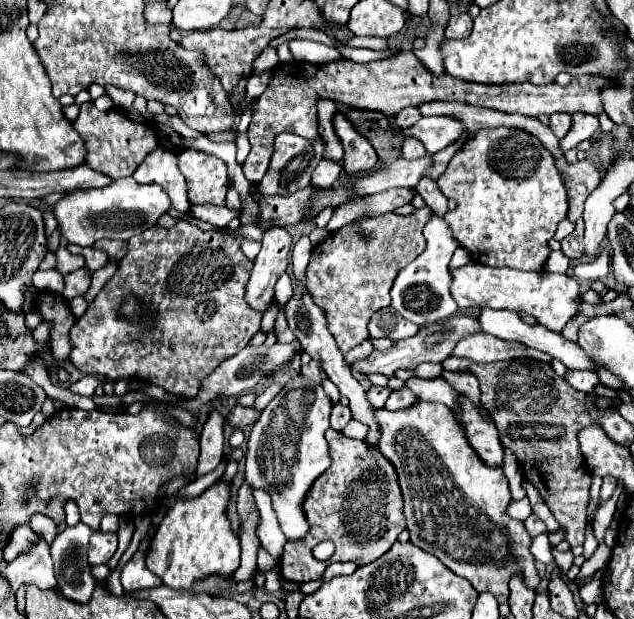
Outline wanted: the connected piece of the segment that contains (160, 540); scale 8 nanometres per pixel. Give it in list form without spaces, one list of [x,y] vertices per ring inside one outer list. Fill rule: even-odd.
[[[219,479],[205,489],[199,497],[177,497],[175,505],[167,509],[167,515],[157,527],[151,541],[151,553],[147,569],[163,579],[173,589],[189,589],[195,579],[211,573],[231,575],[239,567],[239,539],[231,529],[227,517],[227,503],[231,497],[231,481]]]

